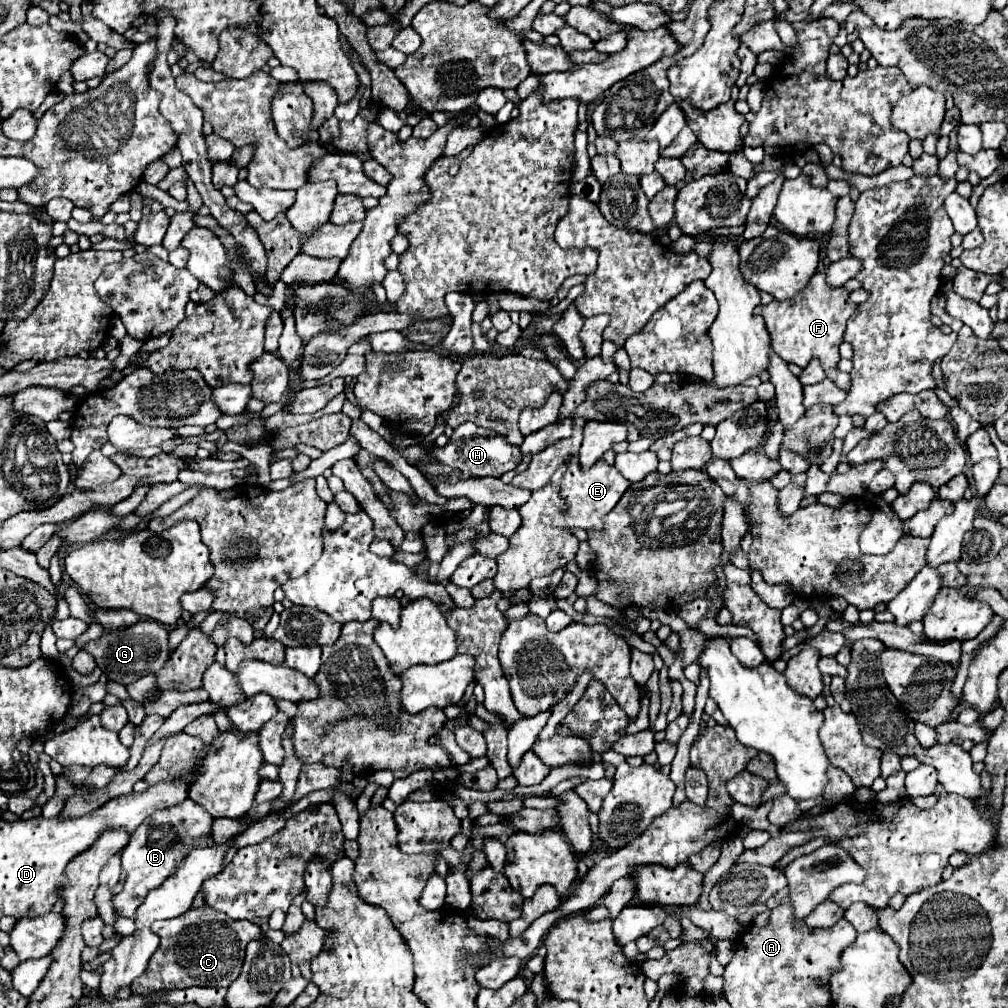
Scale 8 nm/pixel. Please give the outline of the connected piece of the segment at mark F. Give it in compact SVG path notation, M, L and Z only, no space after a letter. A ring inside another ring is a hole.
M816 273L806 289L792 297L786 303L770 303L770 305L758 305L754 313L758 313L772 339L774 351L786 361L794 363L798 367L806 367L814 357L822 361L822 369L836 367L840 361L838 347L842 343L846 321L850 315L854 315L856 305L846 303L848 293L844 289L832 289L826 285L826 277L822 273Z

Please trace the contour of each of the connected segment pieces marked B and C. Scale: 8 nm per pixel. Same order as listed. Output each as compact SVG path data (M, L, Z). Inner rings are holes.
M186 799L184 803L172 809L166 809L166 813L156 823L140 825L130 835L130 843L124 847L124 853L122 853L122 869L126 871L126 881L124 881L122 893L112 897L112 903L118 915L134 919L134 913L142 905L148 891L160 887L166 881L166 877L170 877L170 873L176 869L176 865L190 853L190 849L214 845L214 841L206 835L210 827L212 827L212 817L204 811L204 807L196 805L190 799ZM142 827L152 827L152 829L142 831Z
M208 905L190 909L184 915L168 921L156 921L152 931L160 937L160 945L152 955L146 973L130 985L132 993L154 993L160 989L186 987L228 987L240 973L246 945L260 937L260 927L250 921L238 921L218 913Z

